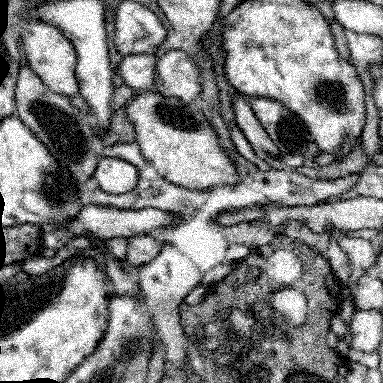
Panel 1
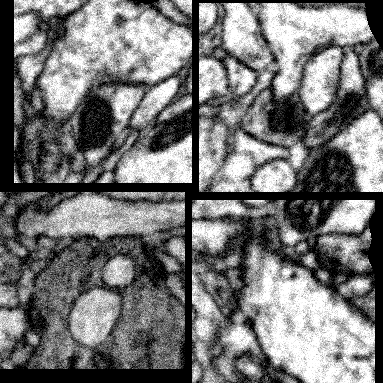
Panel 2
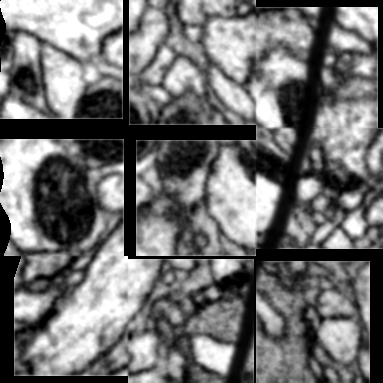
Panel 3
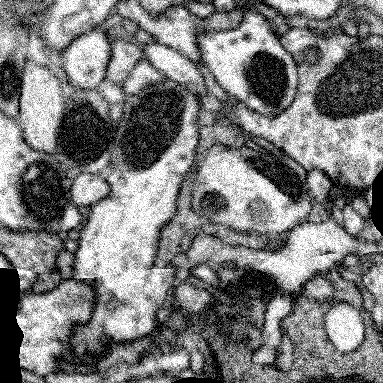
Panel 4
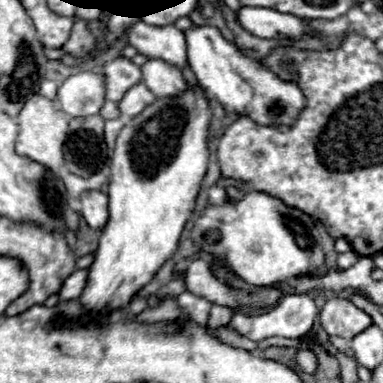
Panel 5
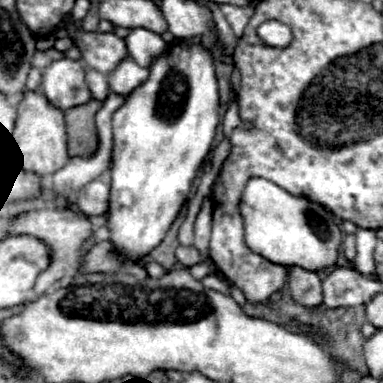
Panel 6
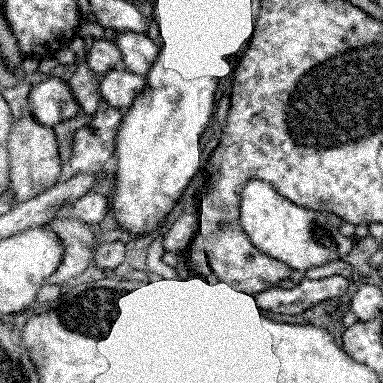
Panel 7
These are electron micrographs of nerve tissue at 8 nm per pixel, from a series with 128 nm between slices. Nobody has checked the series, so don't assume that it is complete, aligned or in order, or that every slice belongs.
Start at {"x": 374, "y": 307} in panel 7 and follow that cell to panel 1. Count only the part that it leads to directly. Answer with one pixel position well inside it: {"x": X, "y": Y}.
{"x": 367, "y": 330}

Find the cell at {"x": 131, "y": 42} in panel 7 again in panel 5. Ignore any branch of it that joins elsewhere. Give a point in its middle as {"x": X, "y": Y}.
{"x": 166, "y": 82}

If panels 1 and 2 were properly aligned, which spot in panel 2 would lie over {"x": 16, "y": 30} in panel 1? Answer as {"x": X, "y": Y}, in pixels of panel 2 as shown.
{"x": 357, "y": 46}

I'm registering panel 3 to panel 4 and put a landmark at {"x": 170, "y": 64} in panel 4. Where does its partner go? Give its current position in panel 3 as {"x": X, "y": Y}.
{"x": 202, "y": 63}

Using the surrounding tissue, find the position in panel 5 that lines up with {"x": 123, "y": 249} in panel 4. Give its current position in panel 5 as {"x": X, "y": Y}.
{"x": 123, "y": 275}

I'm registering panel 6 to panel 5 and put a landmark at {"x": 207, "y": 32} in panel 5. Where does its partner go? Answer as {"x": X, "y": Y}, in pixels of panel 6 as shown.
{"x": 194, "y": 7}

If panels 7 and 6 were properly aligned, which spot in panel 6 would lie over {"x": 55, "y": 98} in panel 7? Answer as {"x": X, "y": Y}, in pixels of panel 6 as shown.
{"x": 56, "y": 89}

